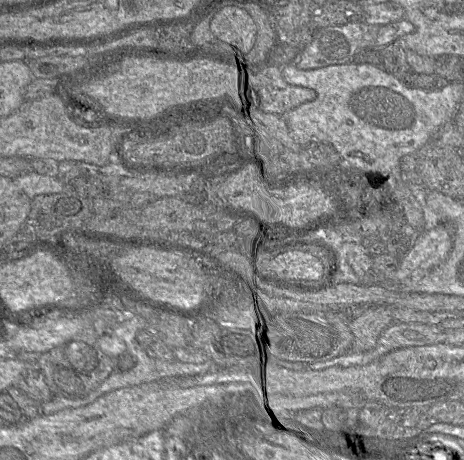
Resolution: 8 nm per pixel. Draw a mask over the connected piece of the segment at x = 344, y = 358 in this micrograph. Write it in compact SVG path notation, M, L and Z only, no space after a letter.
M392 323L379 337L376 345L367 352L346 352L327 361L302 364L310 369L325 369L330 366L366 365L394 350L445 342L445 337L446 331L439 325Z

